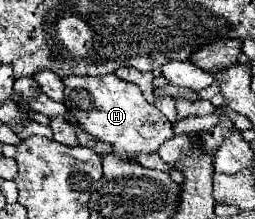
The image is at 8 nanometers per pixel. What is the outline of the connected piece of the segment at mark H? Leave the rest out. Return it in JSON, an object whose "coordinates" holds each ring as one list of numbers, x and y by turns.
{"coordinates":[[116,74,104,76,72,76,62,80,68,110,74,112,80,126,98,140,104,140,114,146,114,154,120,158,132,158,140,152,156,152,168,138,174,136,170,120,150,104,140,88,132,82,120,80]]}

